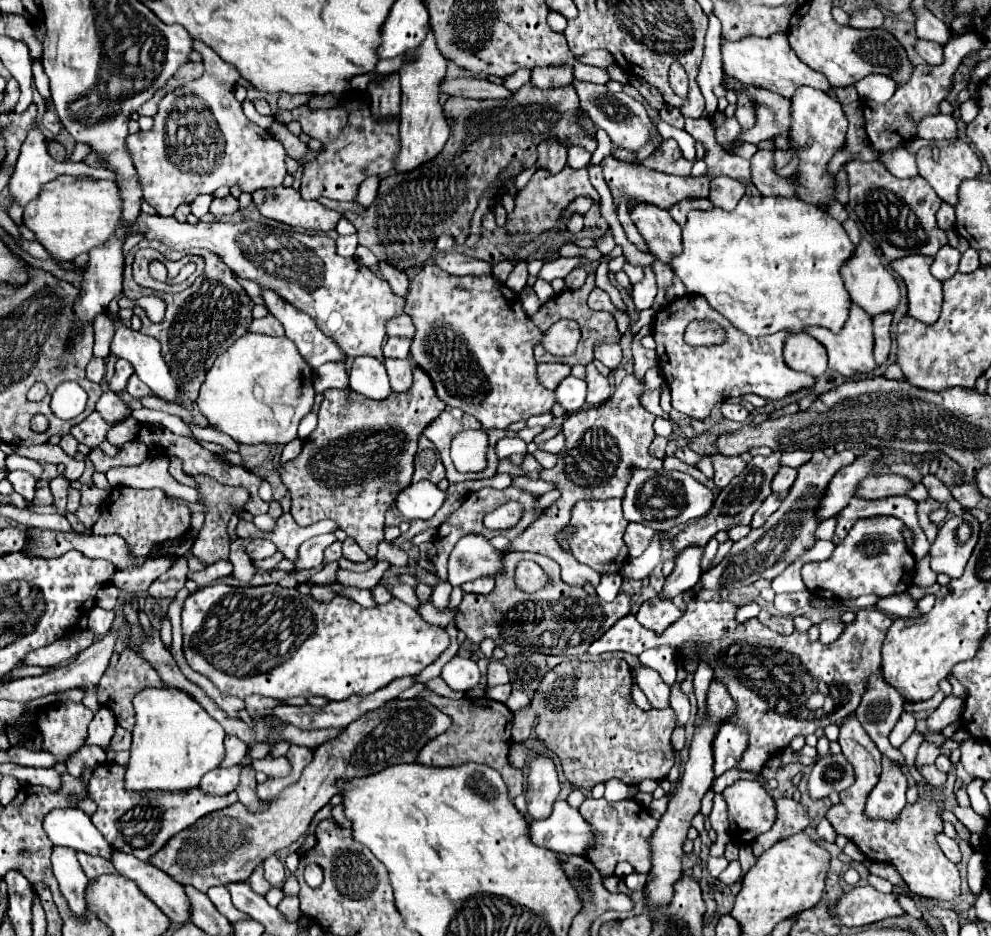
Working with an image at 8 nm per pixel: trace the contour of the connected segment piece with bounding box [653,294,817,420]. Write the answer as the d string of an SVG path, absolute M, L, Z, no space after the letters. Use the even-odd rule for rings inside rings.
M687 294L679 300L667 304L661 312L657 312L653 324L653 338L657 342L659 370L663 372L669 388L671 388L671 406L691 418L707 418L713 404L723 402L731 396L757 394L767 400L781 400L799 390L813 388L815 378L809 374L801 374L785 366L783 362L783 342L787 334L771 334L765 338L751 338L737 330L725 316L713 310L705 298L697 294ZM691 320L713 320L719 322L725 332L725 344L717 348L693 348L683 344L683 332Z

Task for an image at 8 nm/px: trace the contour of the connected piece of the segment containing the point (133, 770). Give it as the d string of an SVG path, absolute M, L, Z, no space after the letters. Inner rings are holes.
M145 688L137 694L135 730L131 744L131 758L125 772L125 788L131 792L163 790L189 792L199 786L199 780L209 770L219 768L225 758L225 730L219 722L209 718L205 710L185 692L175 688Z

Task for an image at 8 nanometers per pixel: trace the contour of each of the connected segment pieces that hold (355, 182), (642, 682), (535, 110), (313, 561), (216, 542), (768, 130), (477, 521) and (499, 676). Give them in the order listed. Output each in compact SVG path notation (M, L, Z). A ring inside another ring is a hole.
M349 92L341 98L341 104L333 110L309 110L299 106L291 112L277 112L277 120L287 124L291 120L301 122L303 132L309 138L323 142L323 152L315 156L303 168L301 196L305 200L315 200L319 196L331 200L351 202L357 196L359 184L369 176L387 176L393 172L393 158L397 154L397 120L393 122L373 122L369 106L359 92Z
M635 666L631 668L631 676L633 676L633 684L637 684L643 694L649 698L649 702L655 708L667 708L669 704L669 686L661 680L659 672L655 672L653 668L647 666Z
M525 84L505 100L469 100L461 96L451 96L445 104L445 114L455 120L455 126L441 156L437 156L435 160L423 164L413 172L383 178L375 202L365 212L345 214L345 218L357 228L359 244L369 248L379 260L389 262L399 270L423 266L431 258L431 252L435 248L435 236L443 232L451 234L457 244L465 244L469 236L471 216L477 208L477 200L481 198L481 194L489 188L489 184L497 184L499 188L505 186L505 182L497 180L497 174L503 168L507 168L515 158L521 160L525 168L535 164L537 142L541 142L541 138L557 134L557 138L561 138L561 142L565 144L585 142L585 148L589 152L597 148L597 136L591 138L579 124L579 104L573 86L541 90L533 84Z
M321 534L321 536L315 536L307 542L303 542L299 548L299 558L297 558L295 568L297 570L309 570L309 568L321 566L325 548L331 546L335 540L337 540L335 534Z
M195 476L195 480L199 482L199 492L203 494L203 504L207 506L207 514L205 514L205 524L203 524L203 530L199 534L199 538L195 540L191 552L203 560L207 566L217 562L217 560L229 560L229 546L231 546L231 538L227 536L227 524L229 524L229 518L231 518L231 508L233 506L239 506L243 508L243 502L249 494L245 494L245 490L241 488L229 488L229 486L221 486L217 484L215 480L211 478L205 478L205 476Z
M731 78L725 82L727 88L735 86L745 90L749 96L757 102L757 124L753 130L747 132L747 142L761 142L775 138L779 132L789 130L789 106L791 102L787 98L781 98L779 94L773 94L771 90L757 90L753 86L743 86L737 80L731 82Z
M509 486L509 488L505 488L505 490L481 488L481 490L473 492L473 494L469 494L469 496L467 496L467 500L461 504L461 508L459 508L459 510L455 510L455 512L453 512L453 514L451 514L451 516L449 516L449 518L447 518L447 520L439 526L439 532L437 532L437 536L435 536L435 548L437 548L437 554L435 554L435 558L431 560L431 562L433 562L433 566L435 566L435 576L439 576L441 580L447 580L447 558L449 558L451 550L455 548L455 542L457 542L463 534L467 534L467 532L477 532L477 534L481 534L481 536L485 536L487 539L502 535L511 541L514 540L524 530L527 530L527 526L531 526L531 524L533 524L533 522L535 522L535 520L544 513L544 509L540 509L536 506L537 500L537 496L529 494L527 490L515 488L515 486ZM509 500L519 500L519 502L525 506L525 516L523 516L521 524L519 524L517 528L500 531L489 530L483 526L483 516L485 516L487 512L493 512L495 508L499 508L501 504L505 504L505 502L509 502Z
M491 660L489 670L487 670L487 686L497 686L497 684L507 684L509 674L507 668L501 660Z

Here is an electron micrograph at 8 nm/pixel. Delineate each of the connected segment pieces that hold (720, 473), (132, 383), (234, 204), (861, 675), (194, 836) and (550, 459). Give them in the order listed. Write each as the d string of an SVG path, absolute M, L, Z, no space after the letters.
M711 456L713 458L713 466L715 466L715 484L717 488L725 488L735 476L739 476L747 462L741 456L733 456L733 458L721 458L721 456Z
M135 374L129 378L129 384L127 384L127 392L135 398L145 398L145 396L151 396L153 392L149 390L149 386L145 386Z
M227 196L223 200L213 200L209 212L215 216L231 216L233 212L237 212L237 208L239 208L239 202L235 198Z
M695 598L693 604L685 610L681 622L671 626L665 634L661 634L661 638L657 638L655 634L649 634L649 630L643 630L643 626L635 620L635 616L629 614L629 618L621 618L621 622L617 622L617 626L609 628L599 640L595 640L589 646L589 654L597 656L603 652L621 650L621 652L639 656L641 652L661 646L661 644L669 644L677 652L681 652L685 640L695 640L697 656L707 650L707 660L715 670L715 678L725 682L729 694L733 696L733 700L739 706L737 714L729 722L747 728L747 734L749 734L749 748L743 754L737 768L757 772L777 750L787 748L795 736L813 734L817 728L827 728L829 724L839 722L857 710L857 706L861 702L861 694L865 692L869 678L873 674L881 674L881 649L885 634L893 620L881 610L859 610L857 620L853 624L847 624L847 628L839 636L839 640L825 646L821 642L811 642L807 632L793 632L789 636L777 634L777 632L769 630L767 626L763 626L757 618L753 618L745 624L737 624L735 612L737 612L737 606L731 604L729 600L705 602L705 600Z
M391 700L383 708L371 710L359 720L351 722L343 732L315 750L311 764L303 770L301 778L283 790L277 798L269 800L267 810L251 812L241 802L215 810L187 830L181 830L155 852L149 862L175 878L183 886L193 886L207 892L211 886L225 886L229 882L249 880L255 866L267 856L289 848L305 836L313 816L339 794L337 780L353 780L377 774L395 764L409 764L417 758L421 746L443 734L449 728L449 716L417 700Z
M536 450L532 455L545 469L553 468L557 463L557 454Z

